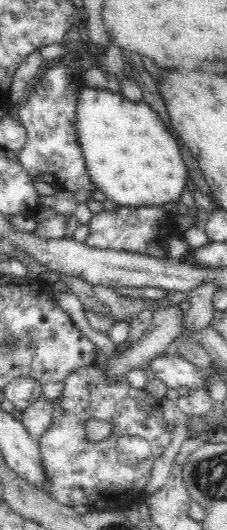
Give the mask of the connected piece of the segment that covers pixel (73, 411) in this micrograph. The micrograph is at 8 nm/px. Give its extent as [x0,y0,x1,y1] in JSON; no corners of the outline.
[37,363,174,511]

